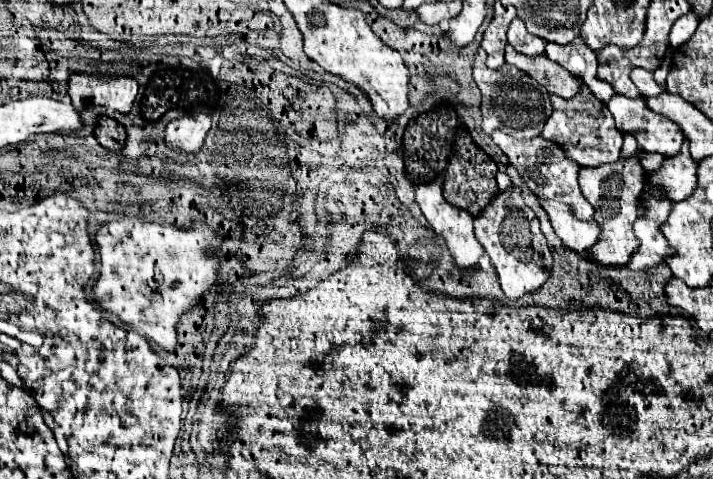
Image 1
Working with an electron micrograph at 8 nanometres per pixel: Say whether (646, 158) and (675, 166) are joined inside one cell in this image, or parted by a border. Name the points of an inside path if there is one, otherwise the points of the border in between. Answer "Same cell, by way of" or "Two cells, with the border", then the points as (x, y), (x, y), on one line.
Two cells, with the border (647, 174), (651, 174), (653, 171), (661, 169), (661, 167), (663, 167), (663, 164), (665, 164), (665, 161), (668, 158)

